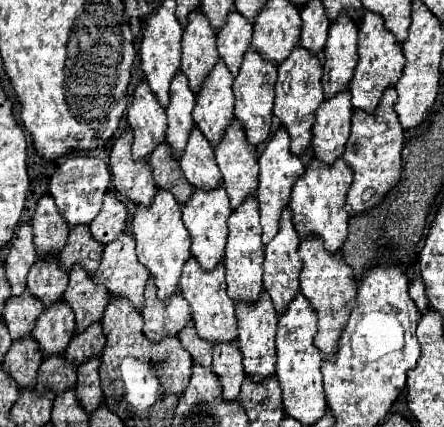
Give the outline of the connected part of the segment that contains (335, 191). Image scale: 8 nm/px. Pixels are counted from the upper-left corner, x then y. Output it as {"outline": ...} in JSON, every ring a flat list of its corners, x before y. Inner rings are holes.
{"outline":[[317,159,311,161,311,165,307,167,307,173,295,183,291,193,291,203,289,203,289,209,293,211,293,225,299,239,319,237,323,239,323,245,329,253,341,251,347,239,349,213,345,209,345,197,351,181,353,181,351,169,343,159,337,159,333,167,325,167]]}

